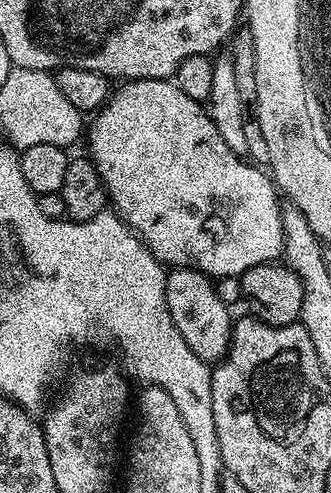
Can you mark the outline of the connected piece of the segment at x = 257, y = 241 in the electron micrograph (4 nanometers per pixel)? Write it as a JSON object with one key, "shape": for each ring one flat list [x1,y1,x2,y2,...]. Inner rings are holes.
{"shape":[[130,79,119,84,120,87,111,92,107,103,91,116,92,128,86,131,88,151,92,164,98,169,104,190,108,193,115,214,119,215,129,227,133,228,142,242,148,246,150,253,169,268,194,267,209,277,217,280,228,276,240,276,246,269,256,267,260,263,275,263,284,254,284,229,281,215,282,200,271,174,251,167,247,158,236,155,226,141,214,129,214,121,208,116,207,106,199,99,186,97,182,89,172,79]]}

